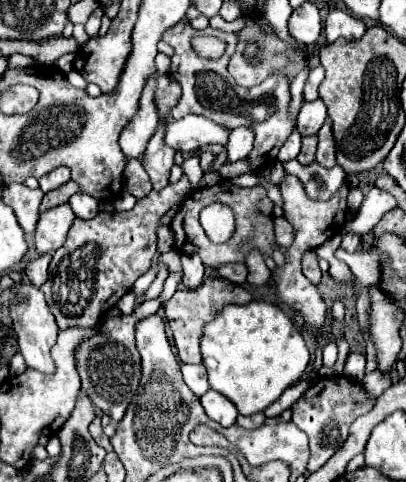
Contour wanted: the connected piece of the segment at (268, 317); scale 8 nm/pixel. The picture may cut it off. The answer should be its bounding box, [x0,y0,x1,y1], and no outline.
[202,301,308,415]

